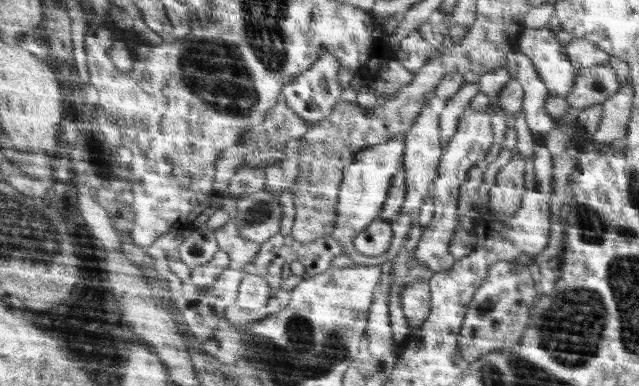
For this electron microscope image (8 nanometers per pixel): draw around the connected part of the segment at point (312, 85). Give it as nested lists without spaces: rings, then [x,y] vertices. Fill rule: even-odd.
[[[323,51],[320,54],[320,59],[315,64],[293,82],[285,85],[282,91],[282,100],[285,101],[289,109],[293,109],[299,117],[303,117],[305,121],[322,121],[335,110],[341,101],[341,87],[339,87],[339,71],[341,71],[340,60],[333,53]]]

